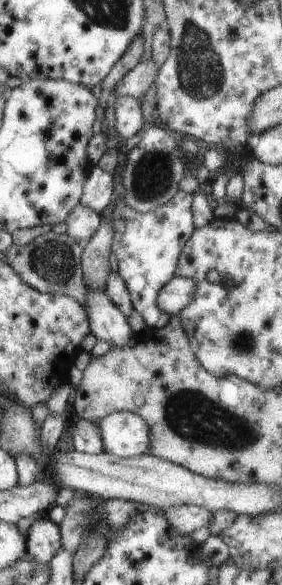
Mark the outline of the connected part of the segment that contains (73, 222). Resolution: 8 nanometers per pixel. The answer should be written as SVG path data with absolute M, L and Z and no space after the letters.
M79 203L64 220L67 225L67 234L81 244L97 232L102 221L102 215L96 210Z

